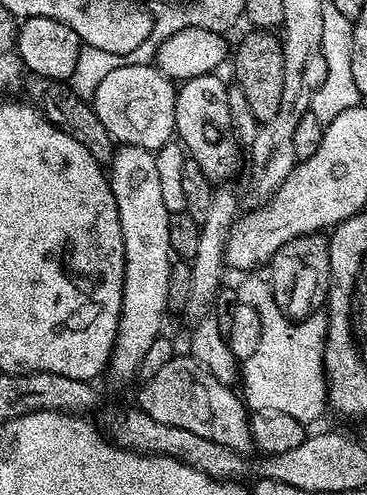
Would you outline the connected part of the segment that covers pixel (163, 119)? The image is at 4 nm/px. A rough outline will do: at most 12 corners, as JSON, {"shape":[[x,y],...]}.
{"shape":[[125,64],[90,99],[117,143],[173,141],[176,91],[155,65]]}

